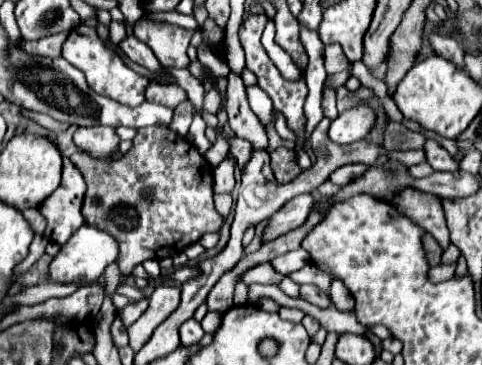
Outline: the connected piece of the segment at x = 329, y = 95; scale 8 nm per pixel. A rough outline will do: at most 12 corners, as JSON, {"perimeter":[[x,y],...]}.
{"perimeter":[[324,84],[322,110],[325,117],[335,119],[336,92]]}

